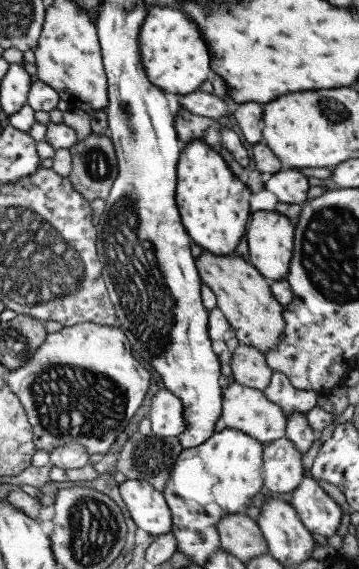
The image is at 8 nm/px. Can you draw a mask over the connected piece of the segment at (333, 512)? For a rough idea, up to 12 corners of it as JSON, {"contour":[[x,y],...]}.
{"contour":[[307,474],[288,504],[310,532],[336,534],[342,510]]}

